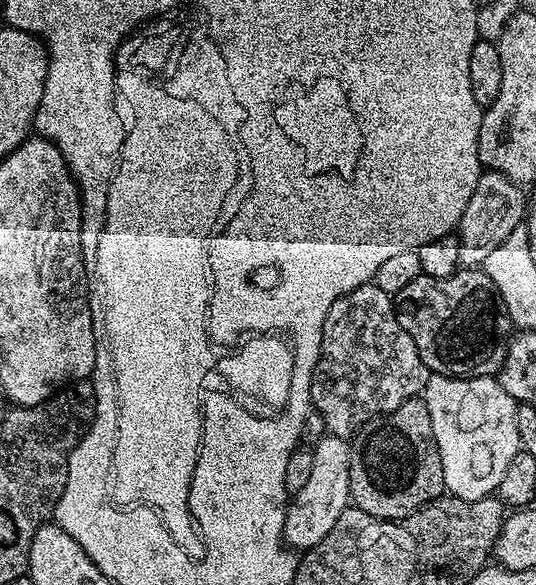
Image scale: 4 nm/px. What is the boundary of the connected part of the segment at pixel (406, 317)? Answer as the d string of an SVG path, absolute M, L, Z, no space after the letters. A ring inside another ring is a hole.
M461 268L456 273L445 278L435 278L419 274L416 279L410 281L401 291L394 295L396 303L396 315L398 324L406 328L410 340L414 340L414 348L418 348L418 356L422 356L422 364L433 374L445 374L451 378L490 378L499 375L500 369L504 367L504 357L508 351L509 341L514 333L514 323L508 317L507 308L504 307L502 296L499 295L498 288L494 286L491 273L484 268Z

